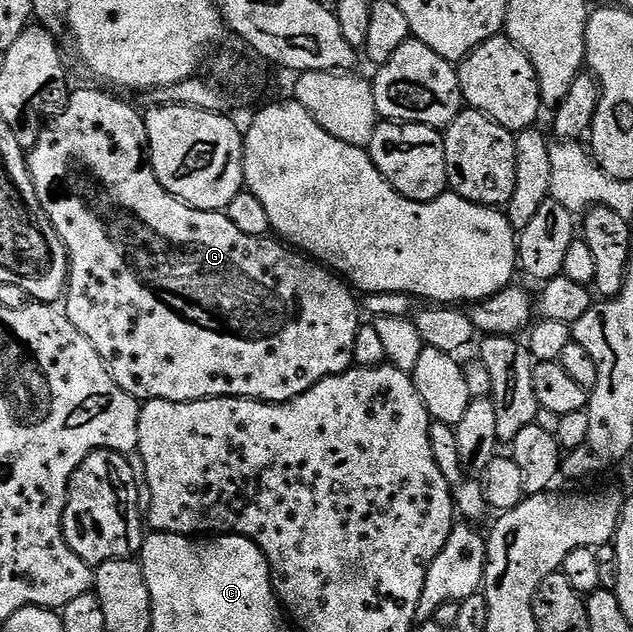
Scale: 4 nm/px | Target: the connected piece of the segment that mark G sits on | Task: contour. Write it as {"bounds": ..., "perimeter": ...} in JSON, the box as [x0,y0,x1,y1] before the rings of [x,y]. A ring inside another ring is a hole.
{"bounds":[28,88,360,403],"perimeter":[[[75,88],[70,94],[70,100],[66,102],[66,108],[43,128],[42,133],[38,136],[38,142],[35,143],[33,149],[29,150],[28,153],[32,187],[36,187],[36,199],[40,199],[40,207],[48,215],[50,222],[56,227],[56,231],[60,235],[60,239],[66,248],[66,253],[70,256],[70,279],[66,282],[64,311],[68,315],[68,319],[72,319],[72,327],[76,327],[76,331],[80,331],[80,335],[84,335],[84,339],[88,339],[88,343],[92,343],[92,347],[96,347],[96,351],[100,355],[104,367],[112,375],[112,379],[116,384],[118,384],[125,393],[137,397],[139,402],[142,403],[148,401],[205,401],[208,397],[245,397],[248,401],[281,403],[283,401],[290,401],[294,397],[299,397],[300,394],[308,391],[313,385],[323,381],[324,378],[335,377],[336,375],[345,373],[347,369],[351,368],[351,366],[354,365],[356,331],[360,324],[360,318],[358,318],[360,301],[357,301],[357,299],[353,297],[355,294],[352,292],[351,286],[347,284],[341,276],[331,272],[327,266],[303,255],[301,252],[295,251],[291,246],[283,243],[281,240],[275,239],[270,235],[265,237],[244,235],[244,231],[239,231],[236,223],[232,223],[232,219],[228,219],[225,212],[212,209],[194,209],[190,205],[185,205],[185,203],[178,200],[178,198],[173,197],[160,183],[160,179],[156,179],[154,168],[150,166],[149,151],[150,140],[148,139],[148,131],[146,130],[146,119],[141,112],[138,114],[128,102],[121,101],[120,98],[113,97],[112,94],[105,93],[102,89]]]}

